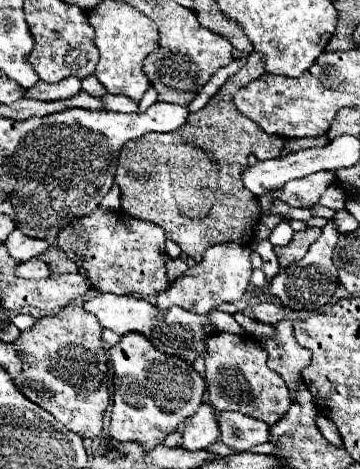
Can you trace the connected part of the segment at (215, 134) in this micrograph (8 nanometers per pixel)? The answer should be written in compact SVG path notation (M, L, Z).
M257 53L247 57L247 63L227 79L227 83L217 91L217 95L199 111L191 113L187 123L169 133L147 133L139 139L133 139L123 145L119 155L119 165L115 173L115 183L121 189L121 207L129 211L129 215L157 223L165 229L167 237L175 241L181 251L193 261L201 261L205 249L217 243L237 243L249 245L253 241L255 225L261 217L257 209L255 215L255 195L247 191L241 183L241 173L247 167L247 157L255 155L259 161L277 159L283 151L285 139L279 135L269 135L261 127L257 127L251 119L241 115L233 103L233 95L245 87L247 83L259 79L265 73L263 59Z

